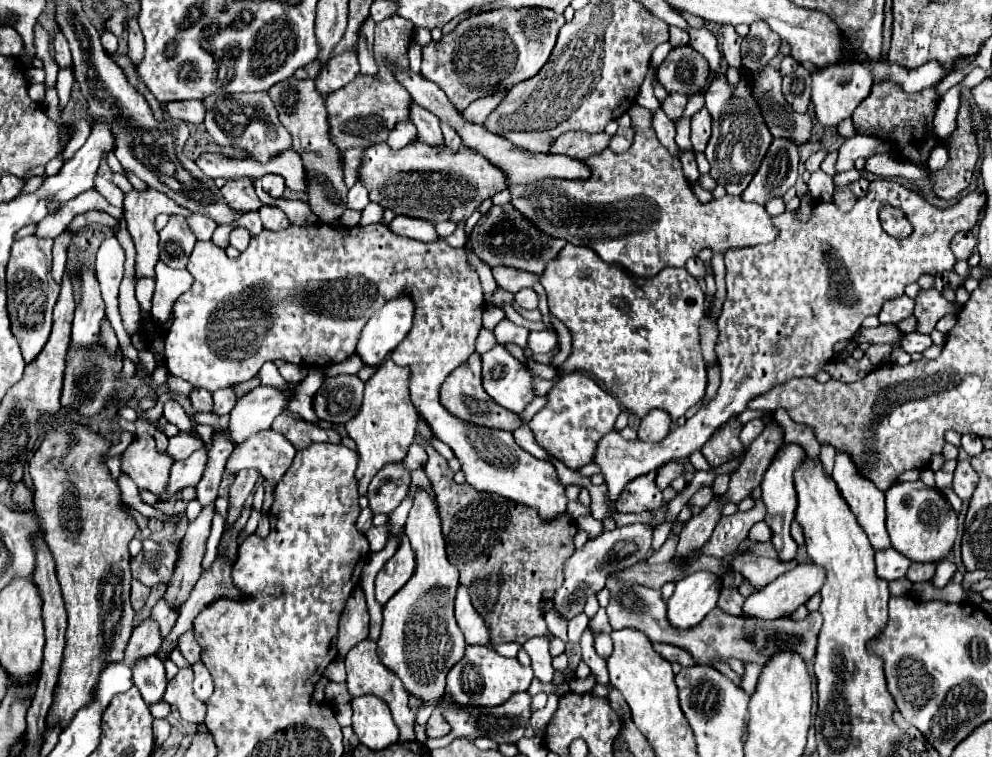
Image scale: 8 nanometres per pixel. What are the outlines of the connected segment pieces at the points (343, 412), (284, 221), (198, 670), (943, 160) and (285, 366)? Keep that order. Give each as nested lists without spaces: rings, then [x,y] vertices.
[[[358,375],[326,377],[318,395],[314,395],[314,411],[322,421],[348,423],[362,407],[364,381]]]
[[[264,205],[258,209],[260,217],[262,217],[262,223],[264,223],[264,229],[272,229],[272,231],[278,231],[278,229],[286,229],[286,225],[290,225],[286,213],[280,209],[280,207],[274,207],[274,205]]]
[[[201,661],[192,665],[192,668],[194,671],[194,694],[198,699],[206,702],[214,691],[213,679]]]
[[[944,146],[936,147],[930,154],[927,166],[932,171],[937,171],[937,167],[945,166],[949,160],[949,155]]]
[[[280,363],[280,375],[286,381],[302,381],[308,375],[308,369],[292,365],[292,363]]]

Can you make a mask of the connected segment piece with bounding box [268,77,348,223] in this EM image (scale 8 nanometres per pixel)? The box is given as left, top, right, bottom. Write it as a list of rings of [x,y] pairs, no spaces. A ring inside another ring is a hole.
[[[296,77],[284,79],[270,87],[270,97],[280,113],[280,123],[292,135],[292,149],[302,157],[306,167],[306,193],[308,205],[312,213],[326,223],[342,217],[346,207],[348,187],[344,183],[344,153],[334,145],[328,125],[328,111],[324,107],[324,97],[316,91],[314,81],[306,79],[300,81]]]

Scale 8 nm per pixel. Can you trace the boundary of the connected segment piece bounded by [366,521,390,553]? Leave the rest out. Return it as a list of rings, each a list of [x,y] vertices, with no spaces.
[[[388,521],[386,525],[380,525],[380,527],[374,527],[374,525],[372,525],[372,527],[366,531],[366,537],[370,539],[372,553],[380,551],[380,549],[386,545],[386,537],[388,537],[388,525],[390,525],[390,521]]]

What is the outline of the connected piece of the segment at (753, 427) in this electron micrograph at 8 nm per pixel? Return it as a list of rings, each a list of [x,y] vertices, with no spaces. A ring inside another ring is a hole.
[[[754,419],[746,423],[739,435],[739,438],[745,447],[748,447],[752,441],[764,430],[764,424],[760,419]]]

